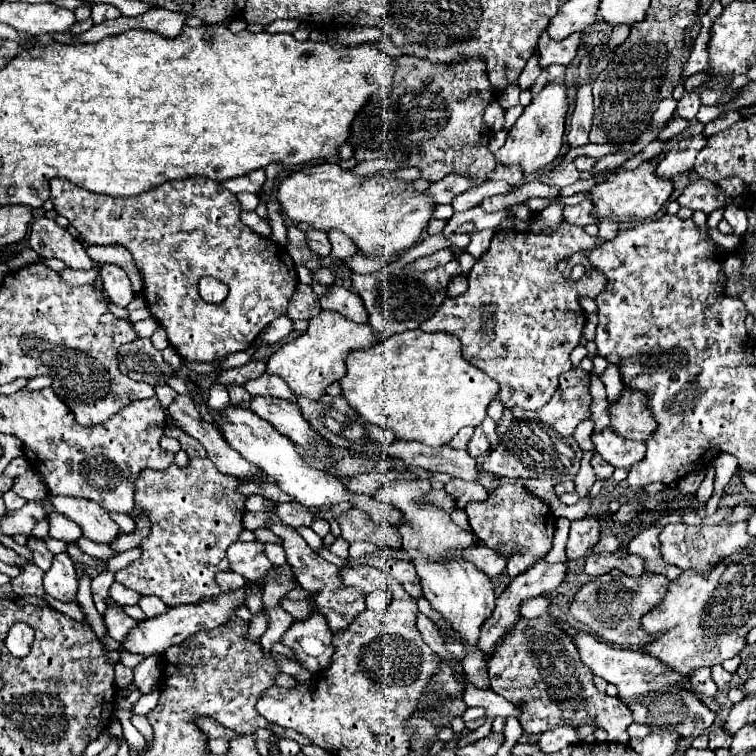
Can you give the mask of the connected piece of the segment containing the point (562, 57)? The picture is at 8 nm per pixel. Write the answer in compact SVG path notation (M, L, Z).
M544 31L540 35L540 39L538 39L538 51L540 51L540 65L542 65L542 69L546 69L552 63L568 65L576 57L576 51L580 47L580 39L582 39L582 33L572 33L570 37L562 39L562 41L554 41Z

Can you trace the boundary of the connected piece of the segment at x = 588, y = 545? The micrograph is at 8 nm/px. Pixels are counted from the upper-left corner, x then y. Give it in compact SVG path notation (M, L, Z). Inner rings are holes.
M594 517L576 519L572 521L572 529L566 545L566 557L570 561L578 561L580 557L588 555L598 541L600 541L600 521Z

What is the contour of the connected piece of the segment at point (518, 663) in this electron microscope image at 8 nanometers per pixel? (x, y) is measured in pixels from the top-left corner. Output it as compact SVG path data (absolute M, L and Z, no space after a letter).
M522 617L520 623L516 623L516 627L512 629L512 635L506 635L500 647L496 647L496 655L492 655L492 659L488 661L490 689L520 709L520 715L516 719L520 721L524 733L544 733L560 725L570 725L570 727L594 725L608 733L610 743L628 743L626 731L634 723L632 711L626 707L622 699L600 693L594 687L592 671L584 667L580 655L576 655L576 645L572 643L572 639L568 639L568 635L564 635L564 631L556 627L556 623L558 621L554 617L548 619Z

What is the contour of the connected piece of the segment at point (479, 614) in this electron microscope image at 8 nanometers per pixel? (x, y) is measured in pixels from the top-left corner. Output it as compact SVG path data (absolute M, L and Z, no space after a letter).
M388 481L376 493L374 499L384 503L386 507L398 509L402 519L398 521L398 531L402 533L402 547L412 555L412 563L420 577L422 593L430 601L432 609L436 609L444 619L452 623L452 629L458 639L444 637L444 645L452 651L458 659L462 659L464 649L468 645L476 647L476 639L480 635L480 627L488 615L492 615L494 607L494 591L490 577L484 575L474 563L466 561L464 557L456 555L456 551L464 551L468 547L480 545L480 539L464 527L458 527L450 515L424 497L430 491L430 481Z

